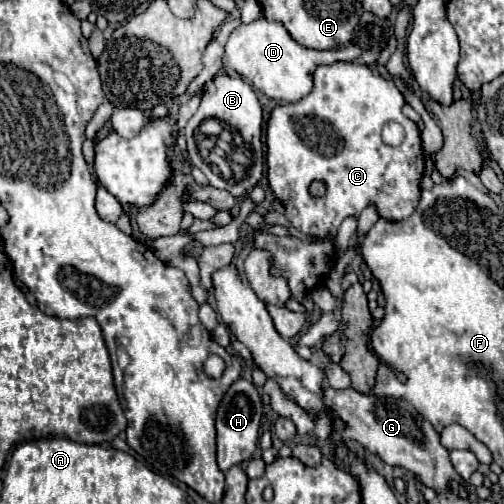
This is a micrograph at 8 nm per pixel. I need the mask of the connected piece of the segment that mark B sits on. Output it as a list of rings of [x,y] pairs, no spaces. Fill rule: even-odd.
[[[216,74],[216,76],[212,78],[212,86],[210,86],[210,82],[204,84],[204,92],[202,92],[200,106],[198,106],[196,114],[188,120],[186,130],[184,130],[186,140],[188,140],[190,162],[192,162],[192,166],[196,166],[196,168],[200,168],[200,170],[204,172],[204,176],[208,178],[208,184],[214,186],[214,188],[230,190],[234,196],[244,196],[244,192],[252,190],[252,188],[258,184],[262,172],[256,168],[248,178],[244,178],[244,180],[240,180],[240,182],[236,182],[236,184],[230,184],[230,182],[222,180],[218,174],[214,174],[212,168],[202,160],[202,156],[200,156],[200,152],[198,152],[198,148],[196,148],[196,142],[194,142],[194,130],[196,130],[206,118],[218,118],[218,120],[222,120],[222,122],[228,122],[232,128],[236,128],[236,130],[240,132],[240,136],[242,136],[244,140],[260,140],[260,138],[262,138],[262,106],[260,106],[260,102],[258,102],[258,96],[256,96],[256,92],[252,90],[252,86],[250,86],[248,82],[244,82],[242,78],[232,78],[232,76],[226,76],[226,74]]]

